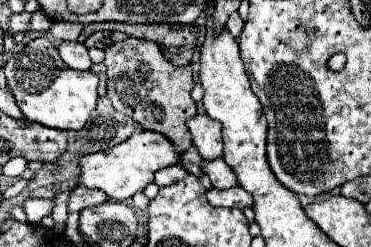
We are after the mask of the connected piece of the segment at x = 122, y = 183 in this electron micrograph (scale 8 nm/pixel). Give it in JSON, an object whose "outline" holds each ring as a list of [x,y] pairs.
{"outline":[[[137,130],[125,142],[121,142],[113,148],[83,156],[79,160],[79,164],[81,164],[79,184],[87,186],[87,188],[99,188],[111,200],[123,202],[123,200],[129,200],[135,192],[145,190],[145,186],[155,180],[153,174],[159,168],[169,166],[169,164],[179,164],[181,156],[183,154],[177,152],[175,144],[167,136],[163,136],[159,132],[151,132],[151,130]]]}

